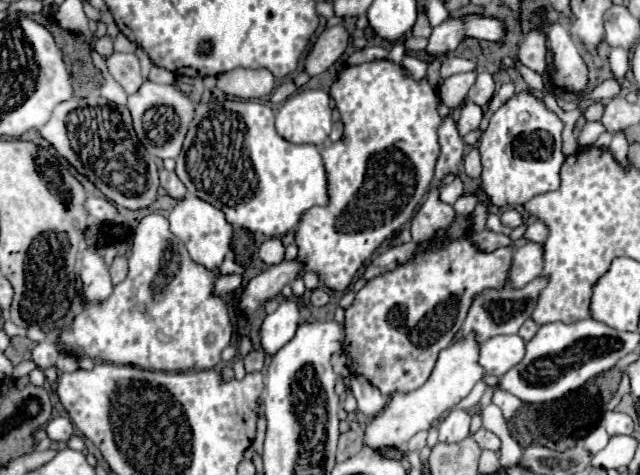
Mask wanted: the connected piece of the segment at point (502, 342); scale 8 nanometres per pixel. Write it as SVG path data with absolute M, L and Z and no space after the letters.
M498 335L482 343L480 365L488 375L502 377L508 369L522 361L524 353L524 341L518 335Z

